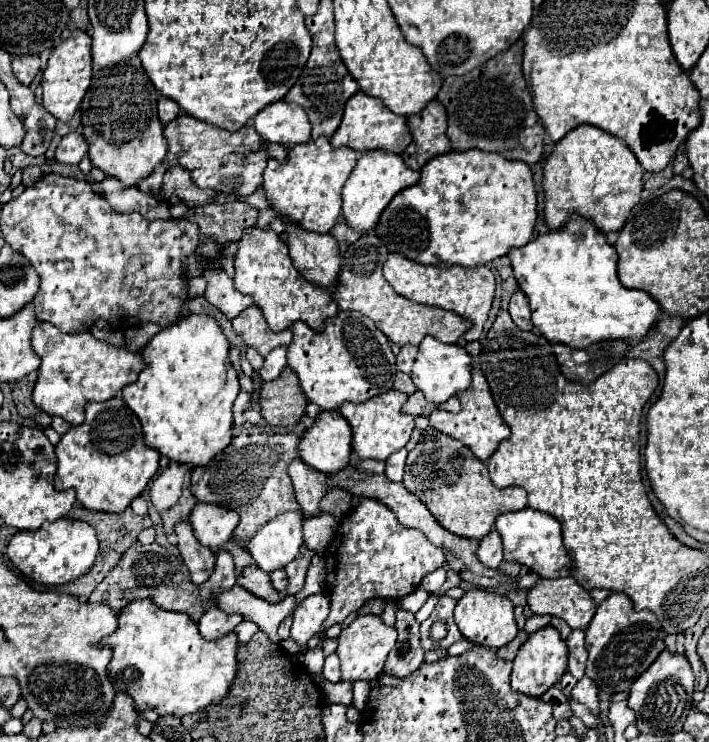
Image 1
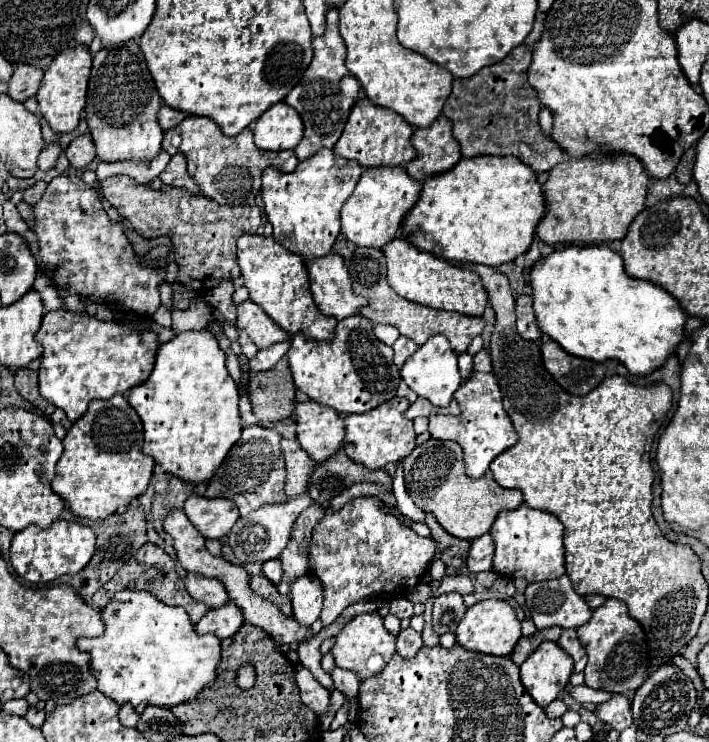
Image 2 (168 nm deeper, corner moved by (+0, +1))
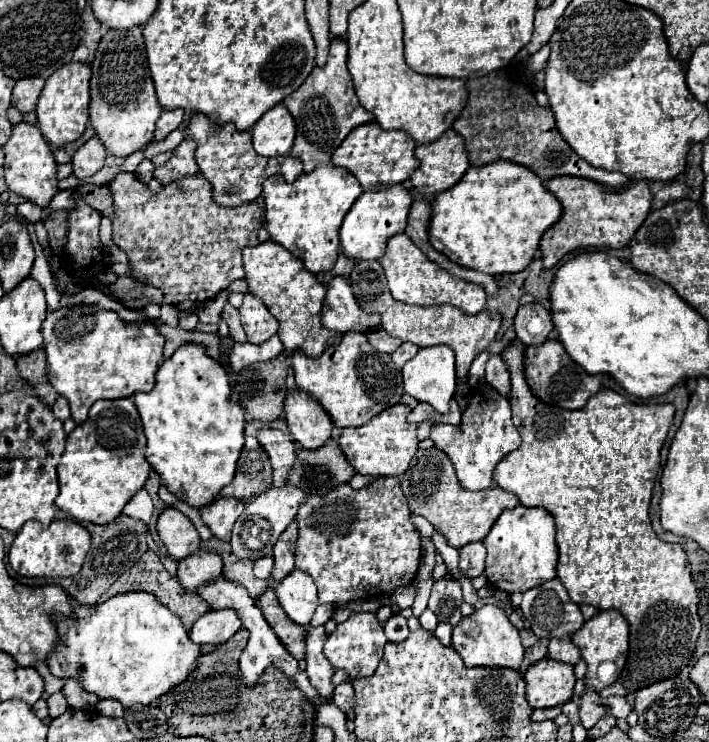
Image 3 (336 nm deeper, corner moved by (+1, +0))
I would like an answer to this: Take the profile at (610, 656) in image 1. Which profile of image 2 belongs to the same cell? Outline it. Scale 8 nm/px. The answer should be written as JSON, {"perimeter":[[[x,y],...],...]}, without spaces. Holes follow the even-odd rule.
{"perimeter":[[[607,598],[607,602],[597,608],[591,616],[589,622],[585,622],[581,628],[577,628],[579,634],[579,642],[585,646],[589,662],[585,666],[585,684],[593,690],[605,690],[605,692],[613,692],[613,694],[627,694],[629,690],[637,690],[645,680],[647,680],[647,642],[645,642],[645,634],[643,628],[637,620],[633,620],[627,614],[627,608],[621,600],[615,598]]]}

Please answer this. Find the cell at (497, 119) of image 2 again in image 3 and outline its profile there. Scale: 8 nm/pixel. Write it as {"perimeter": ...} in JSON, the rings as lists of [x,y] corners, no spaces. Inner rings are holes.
{"perimeter":[[[494,71],[478,79],[468,79],[466,83],[468,99],[462,113],[454,119],[452,129],[464,137],[470,165],[486,165],[496,159],[506,159],[532,169],[540,179],[552,179],[556,175],[578,175],[596,179],[610,187],[622,187],[630,181],[630,177],[622,173],[608,173],[580,159],[558,133],[552,111],[538,107],[532,89],[522,81],[512,79],[510,75],[504,75],[500,71]],[[526,99],[528,99],[526,113],[518,113],[518,107],[522,107]]]}

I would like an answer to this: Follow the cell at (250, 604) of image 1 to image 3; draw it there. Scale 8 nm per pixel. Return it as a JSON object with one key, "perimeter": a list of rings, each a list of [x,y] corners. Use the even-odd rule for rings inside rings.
{"perimeter":[[[200,549],[192,557],[178,561],[178,579],[186,591],[196,591],[218,577],[222,577],[222,561],[212,551]]]}

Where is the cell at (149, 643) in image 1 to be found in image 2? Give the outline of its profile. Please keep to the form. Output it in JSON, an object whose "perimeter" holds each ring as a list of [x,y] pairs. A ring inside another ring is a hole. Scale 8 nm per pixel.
{"perimeter":[[[121,590],[101,610],[101,620],[105,622],[105,632],[97,638],[79,638],[77,648],[91,658],[91,672],[97,678],[97,690],[117,704],[131,704],[137,708],[139,702],[145,702],[171,708],[175,704],[193,700],[197,692],[201,692],[207,684],[213,684],[221,656],[219,638],[213,634],[197,634],[183,608],[167,606],[149,592]]]}

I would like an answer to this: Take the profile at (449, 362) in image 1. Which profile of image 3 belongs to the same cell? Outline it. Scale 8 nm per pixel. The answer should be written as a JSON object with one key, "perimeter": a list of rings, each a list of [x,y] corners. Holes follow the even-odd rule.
{"perimeter":[[[434,345],[420,349],[414,359],[410,359],[404,369],[404,389],[408,395],[412,395],[418,401],[424,401],[432,405],[438,413],[448,413],[450,399],[456,391],[456,367],[454,367],[454,351],[448,345]]]}

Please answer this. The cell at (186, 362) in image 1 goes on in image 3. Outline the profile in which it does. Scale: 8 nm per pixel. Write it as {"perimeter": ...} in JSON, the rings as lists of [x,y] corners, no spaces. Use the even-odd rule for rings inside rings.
{"perimeter":[[[186,343],[160,365],[156,385],[148,393],[134,393],[132,401],[140,413],[144,433],[148,439],[146,459],[162,477],[164,485],[192,507],[212,503],[220,489],[228,485],[236,471],[240,449],[244,447],[244,413],[238,403],[230,399],[230,383],[224,367],[214,361],[200,343]]]}

